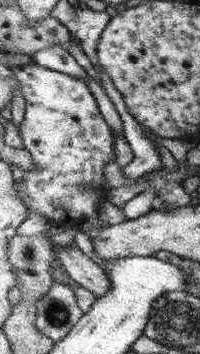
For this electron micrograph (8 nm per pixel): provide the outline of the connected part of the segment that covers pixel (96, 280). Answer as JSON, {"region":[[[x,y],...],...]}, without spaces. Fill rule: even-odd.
{"region":[[[68,244],[59,254],[59,260],[69,274],[82,287],[90,289],[101,297],[108,289],[111,290],[111,280],[105,270],[94,262],[88,254],[78,250],[78,246]]]}

